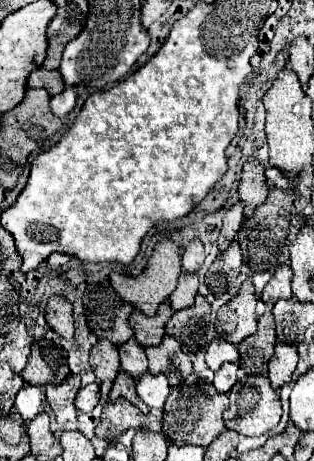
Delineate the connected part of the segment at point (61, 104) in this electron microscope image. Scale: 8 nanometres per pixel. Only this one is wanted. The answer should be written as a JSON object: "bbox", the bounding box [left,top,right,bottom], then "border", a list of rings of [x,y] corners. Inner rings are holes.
{"bbox":[50,87,76,117],"border":[[[72,87],[64,89],[62,93],[58,93],[50,99],[50,109],[58,117],[66,117],[74,109],[74,105],[76,105],[76,93]]]}

